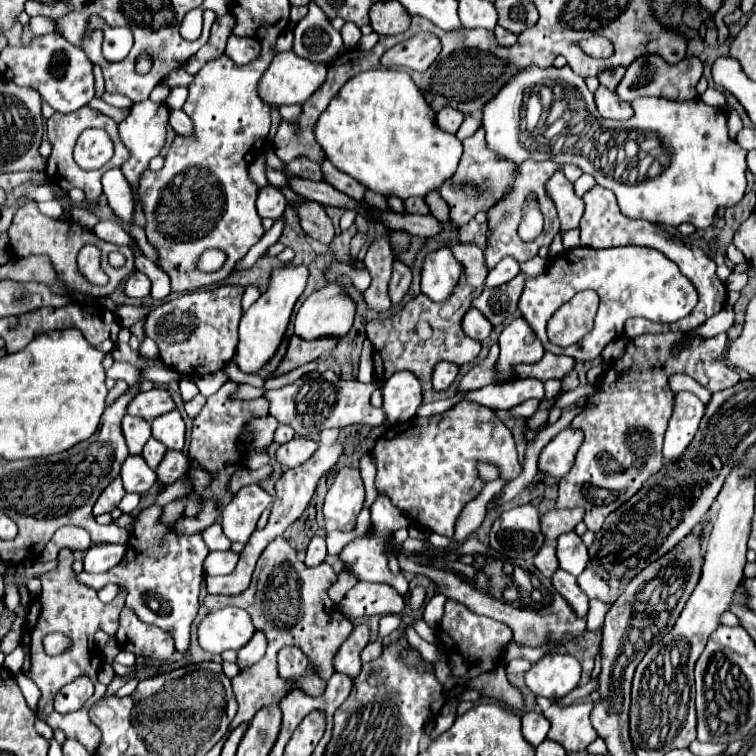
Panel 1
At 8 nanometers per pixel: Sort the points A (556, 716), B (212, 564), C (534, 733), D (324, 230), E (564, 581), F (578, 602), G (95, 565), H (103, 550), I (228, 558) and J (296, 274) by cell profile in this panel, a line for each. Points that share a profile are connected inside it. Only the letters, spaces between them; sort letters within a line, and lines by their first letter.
A
B I
C
D
E F
G H
J

